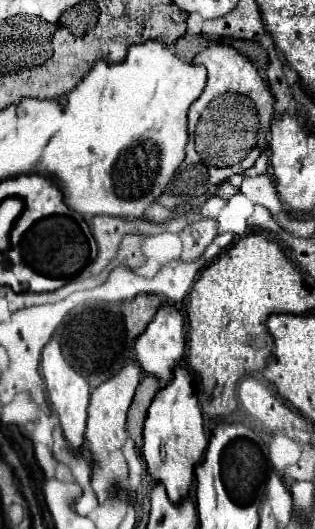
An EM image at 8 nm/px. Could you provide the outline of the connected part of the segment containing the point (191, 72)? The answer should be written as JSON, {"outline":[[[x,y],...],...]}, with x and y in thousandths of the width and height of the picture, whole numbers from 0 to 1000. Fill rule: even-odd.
{"outline":[[[502,76],[413,87],[394,117],[305,117],[260,155],[210,181],[171,257],[108,321],[171,340],[203,363],[216,393],[260,408],[337,405],[406,416],[451,412],[489,378],[514,371],[584,302],[584,276],[597,268],[590,216],[603,197],[641,178],[648,159],[648,125],[584,117],[559,106],[546,87]]]}

